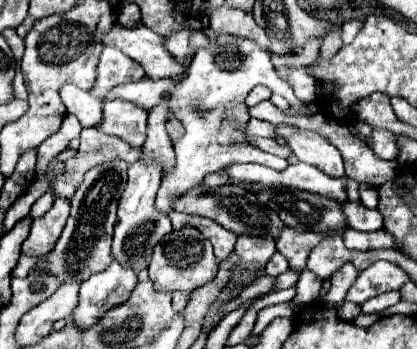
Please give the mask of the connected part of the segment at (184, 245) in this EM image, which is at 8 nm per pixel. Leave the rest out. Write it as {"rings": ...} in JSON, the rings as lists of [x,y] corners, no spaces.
{"rings":[[[182,227],[172,231],[162,243],[154,247],[152,261],[148,265],[148,275],[158,291],[184,291],[190,293],[216,277],[218,263],[212,253],[212,245],[208,239],[200,235],[194,227]]]}

